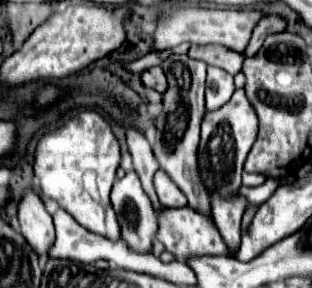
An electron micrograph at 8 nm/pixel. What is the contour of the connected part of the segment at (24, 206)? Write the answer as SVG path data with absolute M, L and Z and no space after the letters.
M26 187L22 193L18 203L18 221L26 241L36 249L36 253L48 253L54 241L54 225L40 195L32 187Z

